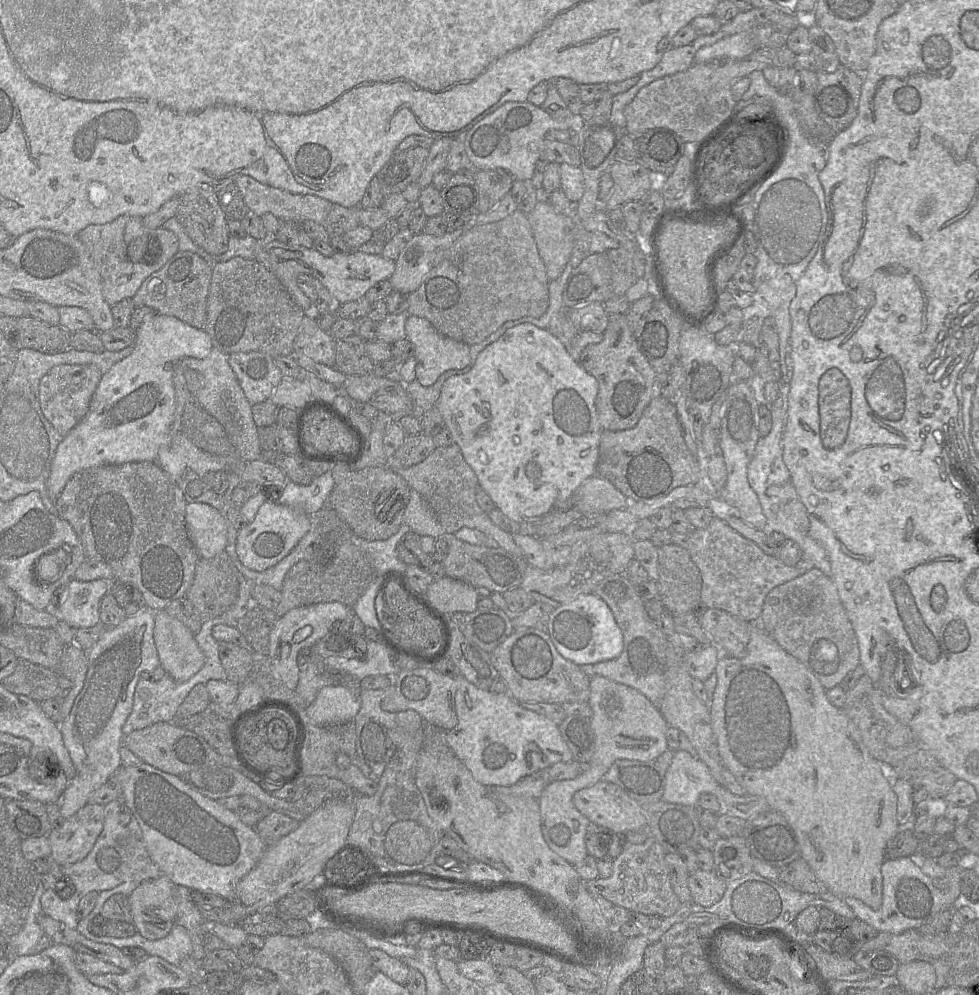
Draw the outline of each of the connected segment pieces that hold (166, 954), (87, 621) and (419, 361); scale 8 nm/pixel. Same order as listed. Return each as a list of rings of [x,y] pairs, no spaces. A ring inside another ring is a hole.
[[[174,925],[169,934],[159,940],[148,940],[136,931],[133,936],[127,938],[103,937],[101,944],[108,943],[119,949],[139,947],[148,955],[160,957],[176,966],[185,957],[194,956],[194,947],[190,935],[180,925]]]
[[[72,579],[63,603],[54,609],[59,620],[76,628],[93,627],[100,622],[100,602],[109,593],[109,582],[104,579],[79,581]]]
[[[409,315],[405,323],[406,338],[415,347],[416,380],[423,386],[433,385],[438,377],[450,369],[463,369],[470,362],[470,346],[442,335],[427,319]]]

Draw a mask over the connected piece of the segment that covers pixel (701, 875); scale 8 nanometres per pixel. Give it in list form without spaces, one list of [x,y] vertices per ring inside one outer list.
[[[698,869],[689,874],[688,885],[692,902],[702,907],[709,907],[721,900],[727,882],[721,879],[715,871]]]

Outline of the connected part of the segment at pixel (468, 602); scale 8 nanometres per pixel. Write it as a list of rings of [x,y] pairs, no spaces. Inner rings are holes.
[[[447,575],[433,580],[426,592],[430,603],[447,616],[456,612],[474,612],[478,609],[478,597],[475,587]]]

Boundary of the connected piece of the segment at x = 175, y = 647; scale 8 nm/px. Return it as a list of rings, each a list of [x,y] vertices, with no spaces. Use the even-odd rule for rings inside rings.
[[[165,609],[155,612],[153,636],[160,665],[175,681],[187,681],[204,665],[205,656],[194,638],[194,633]]]

